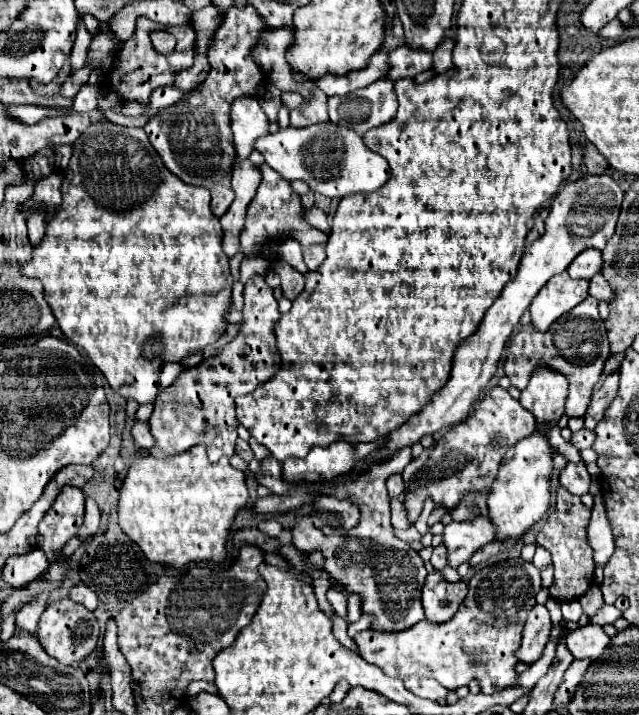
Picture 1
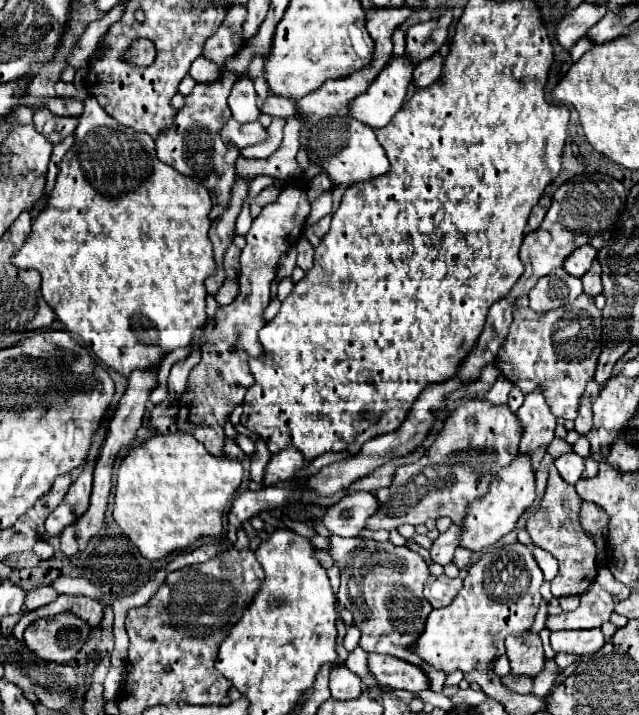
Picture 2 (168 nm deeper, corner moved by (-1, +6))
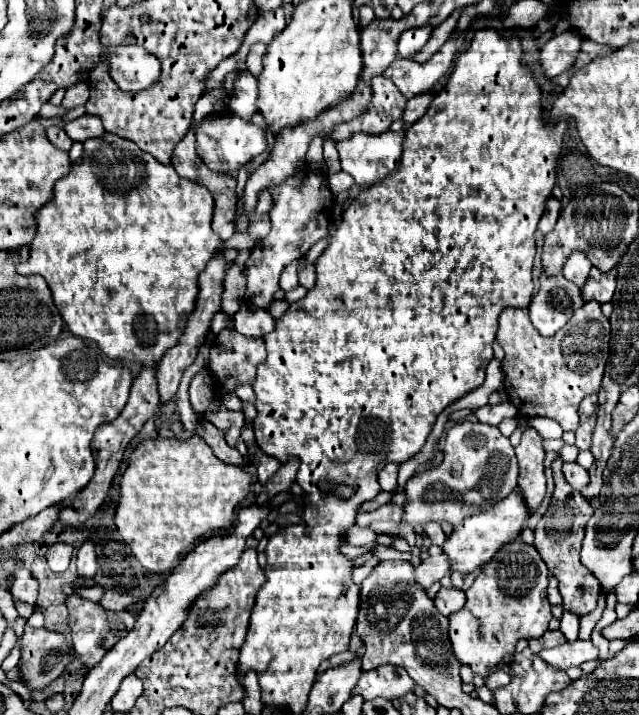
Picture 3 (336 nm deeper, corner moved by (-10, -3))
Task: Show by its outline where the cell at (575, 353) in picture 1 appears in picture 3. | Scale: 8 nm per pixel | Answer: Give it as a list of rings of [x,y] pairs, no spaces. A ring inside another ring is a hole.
[[[587,301],[581,309],[573,313],[573,317],[567,321],[563,329],[559,329],[553,337],[543,337],[529,319],[527,307],[507,307],[499,317],[499,331],[497,331],[497,343],[503,347],[505,357],[501,361],[505,379],[503,387],[509,397],[509,401],[519,409],[519,415],[523,417],[549,417],[555,419],[563,431],[575,431],[579,427],[579,403],[585,395],[597,393],[603,371],[609,357],[609,319],[601,313],[601,307],[597,301]]]

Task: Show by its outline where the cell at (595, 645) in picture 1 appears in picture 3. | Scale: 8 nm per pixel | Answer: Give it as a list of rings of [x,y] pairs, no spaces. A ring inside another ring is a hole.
[[[571,641],[567,645],[559,645],[553,649],[543,649],[539,653],[539,657],[543,661],[547,661],[549,665],[557,667],[557,669],[569,669],[569,667],[577,667],[583,661],[591,661],[599,657],[599,649],[593,645],[593,641]]]

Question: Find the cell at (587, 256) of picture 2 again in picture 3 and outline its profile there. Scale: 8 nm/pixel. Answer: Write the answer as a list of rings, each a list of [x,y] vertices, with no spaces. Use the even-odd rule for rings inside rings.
[[[575,252],[570,255],[563,267],[563,275],[575,283],[577,287],[583,287],[591,271],[591,261],[583,255],[583,252]]]

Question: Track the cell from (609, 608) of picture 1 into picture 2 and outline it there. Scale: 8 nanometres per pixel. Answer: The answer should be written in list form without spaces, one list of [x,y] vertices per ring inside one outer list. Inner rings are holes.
[[[596,582],[582,594],[580,606],[572,612],[562,612],[558,616],[546,618],[546,628],[550,632],[556,630],[584,630],[584,628],[600,628],[612,614],[614,602],[612,596],[602,590]]]

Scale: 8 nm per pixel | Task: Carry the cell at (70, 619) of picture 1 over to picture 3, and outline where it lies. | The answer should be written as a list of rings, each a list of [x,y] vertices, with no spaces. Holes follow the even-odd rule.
[[[27,625],[25,633],[23,633],[23,643],[21,643],[21,677],[25,681],[29,681],[33,689],[45,689],[53,679],[63,675],[73,653],[75,651],[63,633],[49,631],[45,627],[33,629]]]

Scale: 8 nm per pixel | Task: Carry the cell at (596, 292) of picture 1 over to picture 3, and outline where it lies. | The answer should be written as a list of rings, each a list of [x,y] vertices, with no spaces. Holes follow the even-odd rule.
[[[593,267],[587,283],[581,287],[583,299],[595,299],[599,303],[607,303],[613,297],[613,291],[616,289],[617,270],[611,269],[607,273],[601,273]]]

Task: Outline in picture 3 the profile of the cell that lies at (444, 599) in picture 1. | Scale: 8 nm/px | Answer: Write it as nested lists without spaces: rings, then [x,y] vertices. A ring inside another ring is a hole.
[[[441,587],[437,597],[435,597],[435,607],[445,617],[449,617],[451,613],[463,609],[463,605],[465,605],[465,593],[461,589],[455,589],[455,587],[451,587],[451,589]]]

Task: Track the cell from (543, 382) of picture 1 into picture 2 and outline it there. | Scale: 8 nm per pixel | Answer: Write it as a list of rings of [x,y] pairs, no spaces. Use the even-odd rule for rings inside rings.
[[[534,390],[530,396],[526,396],[516,416],[518,416],[518,422],[522,424],[522,440],[518,450],[532,456],[532,468],[536,472],[542,450],[554,438],[556,418],[552,416],[540,390]]]

